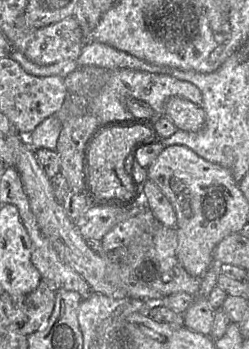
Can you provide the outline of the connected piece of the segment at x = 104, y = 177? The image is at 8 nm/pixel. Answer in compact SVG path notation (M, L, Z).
M131 121L122 124L107 123L89 139L85 150L85 166L88 183L99 198L126 199L131 195L131 175L125 170L125 160L135 149L143 145L156 132L153 121Z

